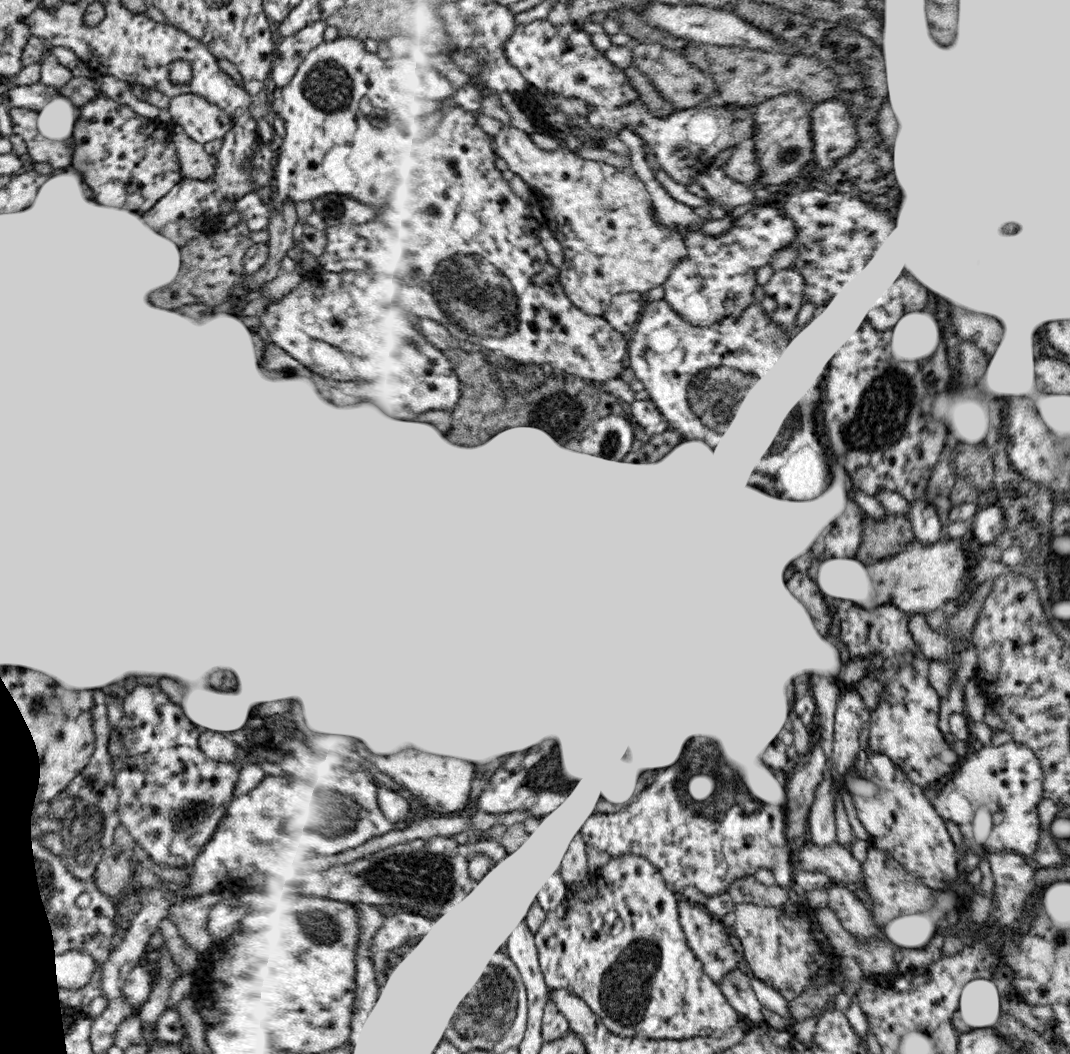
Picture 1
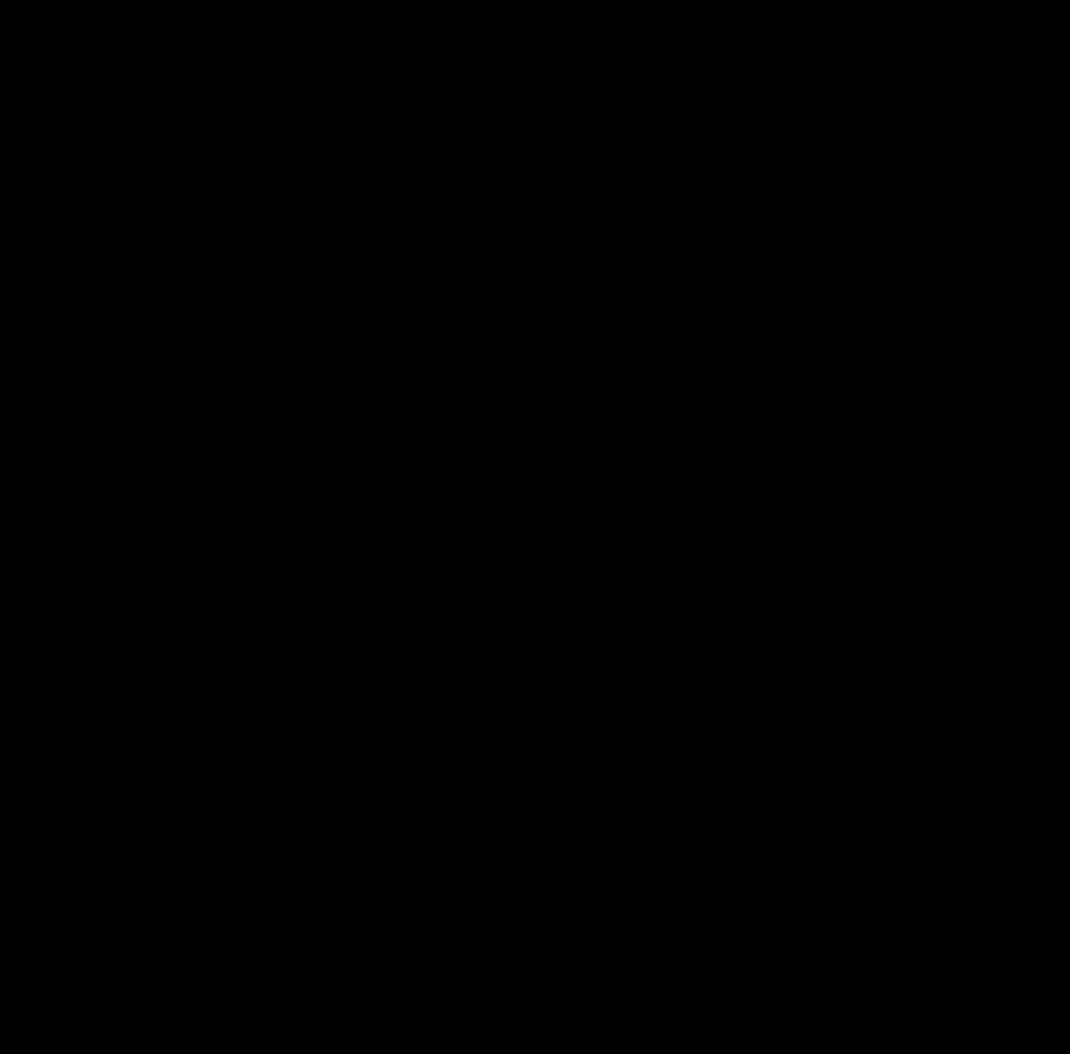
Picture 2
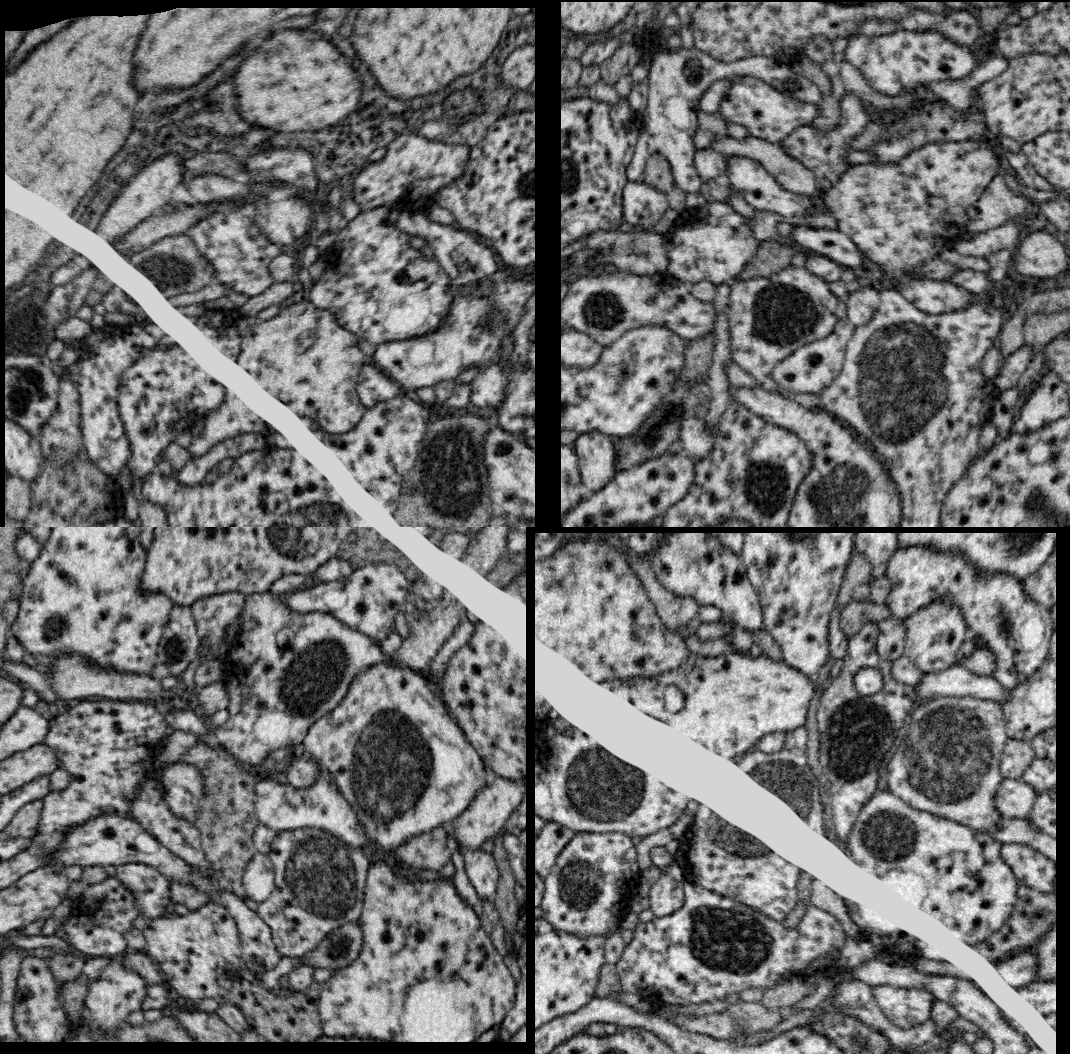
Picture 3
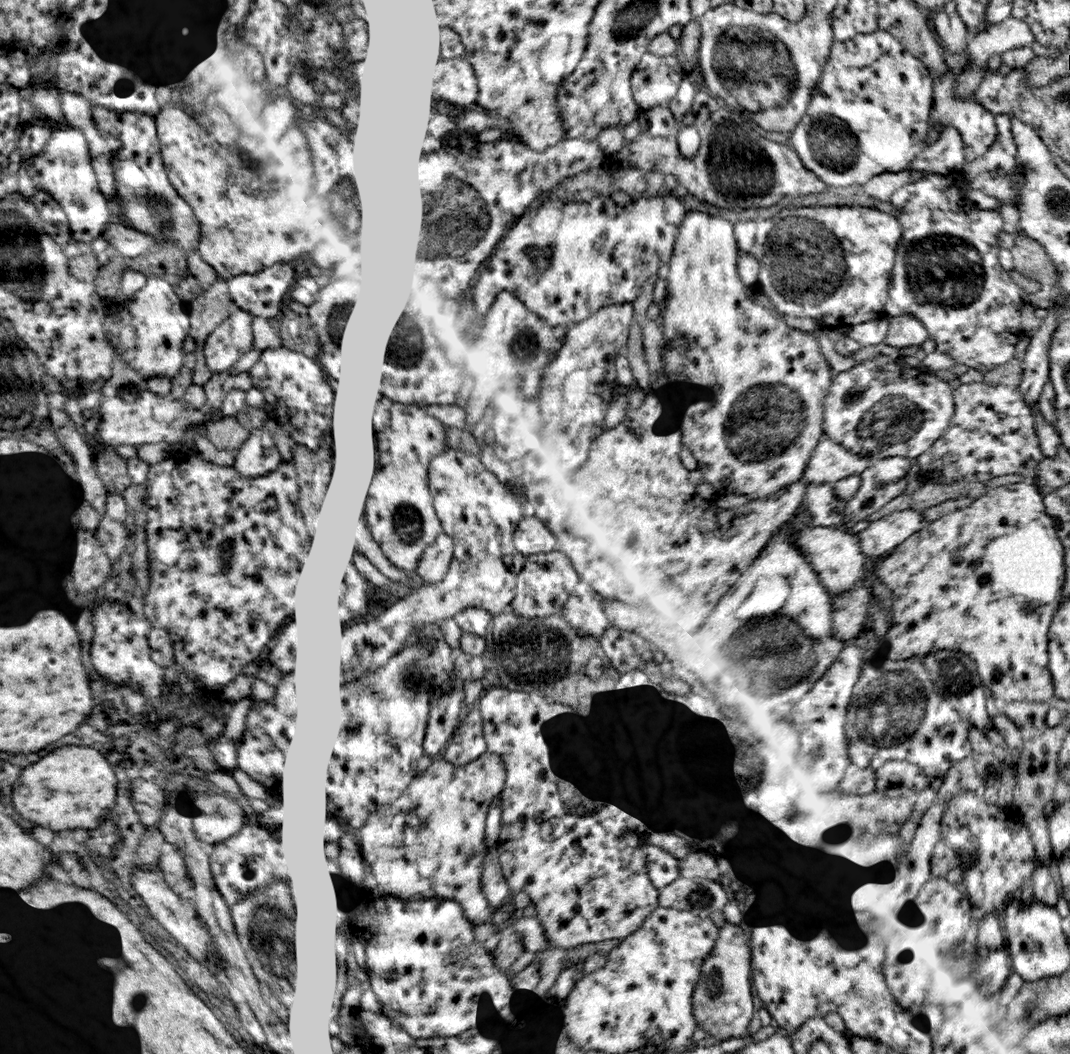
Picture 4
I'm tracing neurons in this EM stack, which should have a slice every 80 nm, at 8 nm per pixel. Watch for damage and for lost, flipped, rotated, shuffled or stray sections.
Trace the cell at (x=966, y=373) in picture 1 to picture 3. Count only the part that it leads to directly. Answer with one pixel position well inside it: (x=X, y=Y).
(x=569, y=72)

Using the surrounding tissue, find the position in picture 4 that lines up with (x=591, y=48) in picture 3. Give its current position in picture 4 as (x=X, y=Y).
(x=96, y=509)

